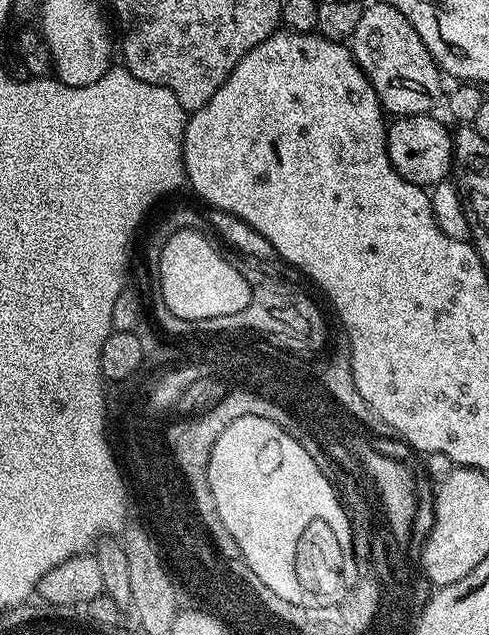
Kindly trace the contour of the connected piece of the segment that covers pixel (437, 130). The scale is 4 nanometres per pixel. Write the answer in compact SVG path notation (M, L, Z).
M406 114L397 116L388 123L385 147L393 167L408 182L432 188L450 177L453 165L453 140L450 127L428 114Z

